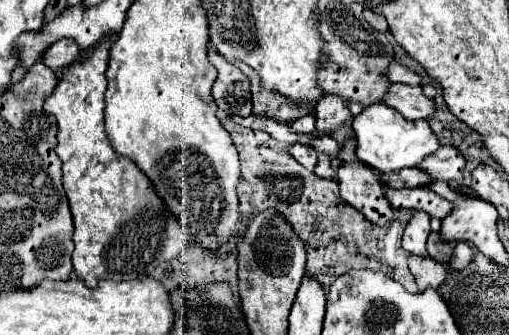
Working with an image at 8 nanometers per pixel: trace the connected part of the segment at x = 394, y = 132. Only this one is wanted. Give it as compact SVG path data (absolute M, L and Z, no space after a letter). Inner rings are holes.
M385 104L367 106L359 116L353 118L353 130L357 140L357 158L383 174L413 168L439 148L427 120L405 120L397 110L391 110Z

